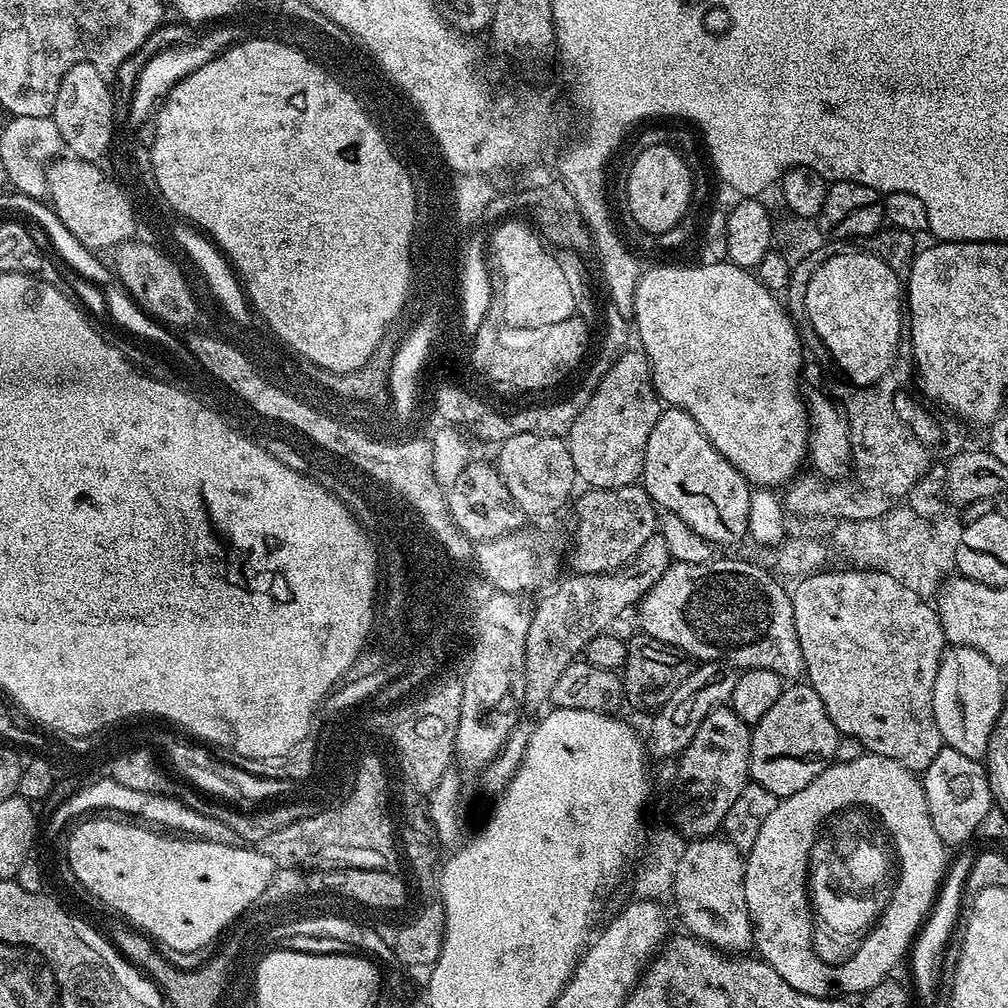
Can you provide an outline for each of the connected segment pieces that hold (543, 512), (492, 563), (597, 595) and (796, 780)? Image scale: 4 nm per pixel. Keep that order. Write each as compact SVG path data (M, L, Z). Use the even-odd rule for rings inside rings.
M522 433L510 437L499 445L500 461L498 467L501 478L506 482L514 502L529 517L548 516L556 512L574 496L572 487L578 484L574 470L574 458L570 458L567 439L558 436Z
M528 531L507 532L505 536L479 541L474 548L474 568L488 573L501 588L531 588L555 581L560 568L560 548L555 538L548 532Z
M658 534L642 546L639 556L621 570L602 574L568 574L564 581L551 589L549 598L538 606L532 622L532 633L526 638L526 708L543 711L551 701L559 675L577 659L588 643L605 635L608 628L628 607L639 605L644 593L649 592L673 564L666 538Z
M792 682L784 687L774 706L770 706L770 710L766 710L751 729L751 734L748 767L751 783L766 786L766 790L778 798L806 790L818 774L825 772L835 761L842 735L834 722L830 722L830 714L826 714L822 698L818 698L807 682Z

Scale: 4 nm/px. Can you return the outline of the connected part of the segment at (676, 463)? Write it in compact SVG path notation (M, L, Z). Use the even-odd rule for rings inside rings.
M665 407L660 413L658 422L654 422L654 430L650 430L650 442L646 442L646 458L644 459L644 475L642 487L648 491L653 504L665 512L678 514L694 534L702 534L713 546L720 544L736 544L748 536L747 515L750 514L750 502L753 489L747 478L730 463L702 434L698 422L686 414L681 408Z

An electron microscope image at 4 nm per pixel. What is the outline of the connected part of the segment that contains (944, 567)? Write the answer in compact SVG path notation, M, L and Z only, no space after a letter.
M899 504L878 518L835 521L830 530L830 544L835 551L844 552L854 563L851 565L888 573L902 586L928 600L939 593L944 578L955 571L958 544L964 533L964 524L956 518L940 532L930 525L913 505Z

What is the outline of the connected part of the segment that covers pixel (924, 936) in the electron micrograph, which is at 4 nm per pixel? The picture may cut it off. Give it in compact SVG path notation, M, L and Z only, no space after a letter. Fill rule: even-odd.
M960 854L954 862L949 863L945 878L942 882L941 889L937 895L931 912L929 912L926 921L917 933L916 939L913 941L913 946L910 950L910 961L912 960L912 985L915 997L919 998L928 1006L933 1005L937 999L938 982L940 980L940 970L944 960L943 952L948 942L948 938L952 932L952 928L958 918L960 912L960 898L962 890L967 887L969 872L972 869L975 855Z

